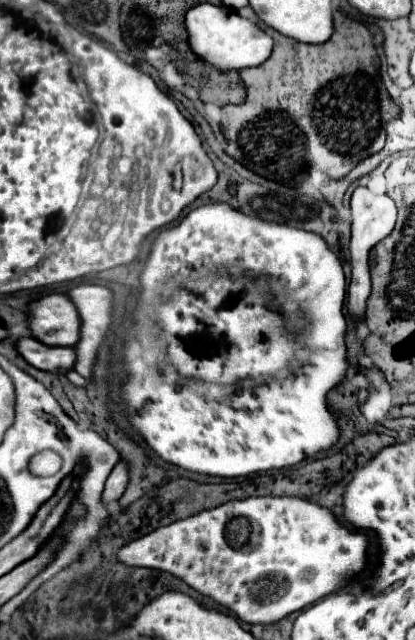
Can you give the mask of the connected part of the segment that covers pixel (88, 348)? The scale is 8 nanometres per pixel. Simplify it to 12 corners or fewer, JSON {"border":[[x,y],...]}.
{"border":[[102,285],[66,293],[82,321],[74,369],[90,377],[112,321],[112,293]]}

